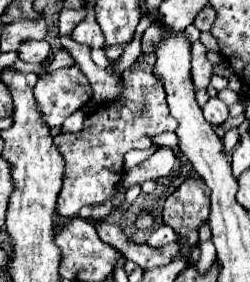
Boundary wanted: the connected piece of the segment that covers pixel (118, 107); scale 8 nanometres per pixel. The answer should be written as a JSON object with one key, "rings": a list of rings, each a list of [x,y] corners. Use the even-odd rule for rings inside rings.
{"rings":[[[140,55],[136,63],[122,73],[124,91],[120,99],[106,103],[86,117],[80,133],[60,133],[54,137],[54,145],[64,157],[64,179],[58,195],[58,215],[74,217],[84,205],[102,205],[118,191],[118,183],[124,171],[124,155],[130,149],[152,147],[150,137],[176,131],[176,121],[168,113],[166,93],[160,79],[152,75],[154,55]]]}

